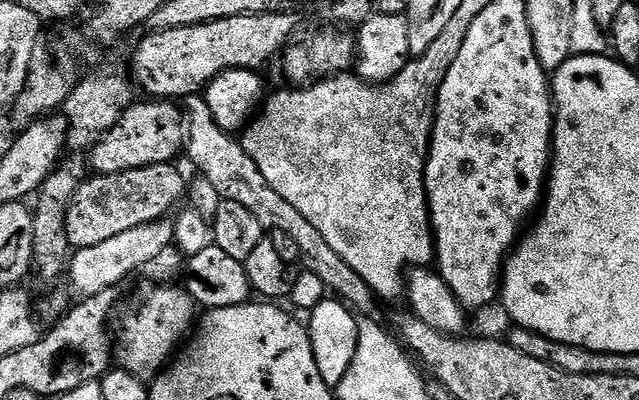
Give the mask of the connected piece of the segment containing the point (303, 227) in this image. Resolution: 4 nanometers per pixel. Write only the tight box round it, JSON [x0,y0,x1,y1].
[185,95,377,319]

